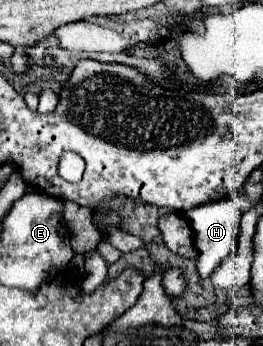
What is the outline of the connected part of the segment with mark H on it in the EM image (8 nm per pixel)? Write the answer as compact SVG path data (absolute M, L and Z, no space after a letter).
M221 199L219 203L205 203L203 207L195 207L195 209L187 211L185 215L187 215L187 219L195 231L195 247L199 251L199 257L197 257L199 275L203 279L207 279L235 251L243 213L237 209L233 199Z

